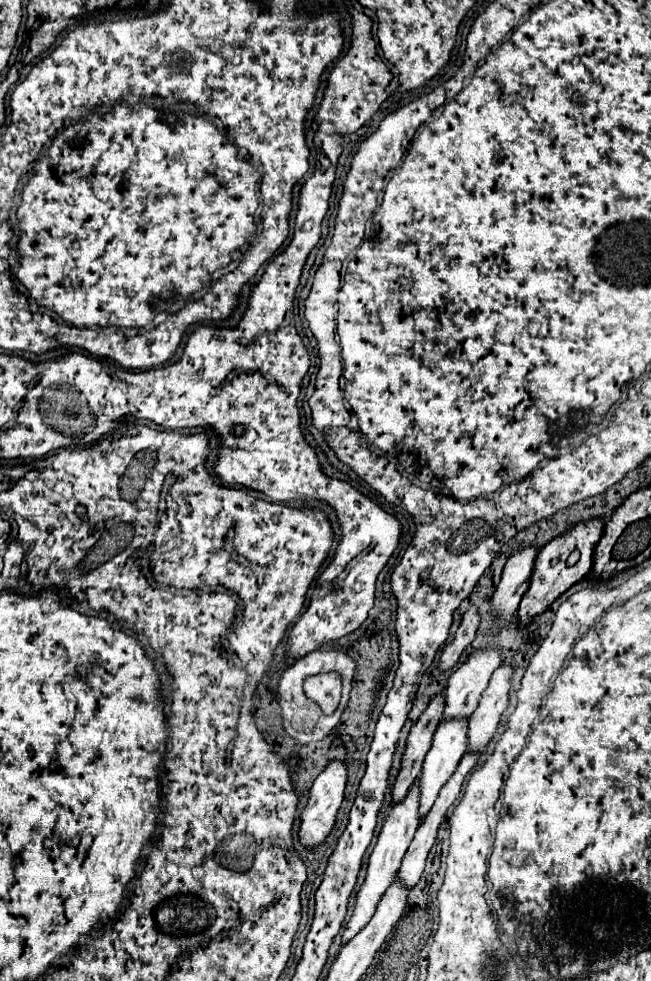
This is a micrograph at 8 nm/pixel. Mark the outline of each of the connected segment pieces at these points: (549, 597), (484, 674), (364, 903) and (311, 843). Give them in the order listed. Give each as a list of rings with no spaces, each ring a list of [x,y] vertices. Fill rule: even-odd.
[[[601,518],[581,522],[575,528],[571,528],[569,532],[565,532],[565,534],[557,536],[555,540],[551,540],[547,546],[543,546],[537,552],[535,572],[531,574],[531,584],[529,584],[527,592],[523,594],[523,600],[521,600],[519,610],[517,610],[517,628],[525,628],[535,616],[545,612],[551,606],[551,602],[555,602],[565,590],[569,590],[573,584],[577,584],[579,580],[583,580],[589,574],[593,546],[597,544],[599,536],[603,534],[603,526],[605,526],[605,522]],[[573,552],[579,552],[579,560],[569,566],[567,560]]]
[[[477,650],[449,678],[441,720],[467,718],[477,708],[491,674],[499,668],[499,650]]]
[[[413,784],[411,790],[409,790],[409,794],[405,796],[405,800],[399,802],[399,804],[395,804],[395,806],[391,808],[389,816],[385,818],[385,824],[383,824],[383,828],[381,828],[381,834],[379,834],[379,838],[377,838],[377,844],[375,844],[375,848],[373,848],[373,852],[371,852],[371,856],[369,856],[367,876],[365,876],[365,882],[361,884],[361,888],[359,888],[359,892],[357,892],[353,914],[351,914],[347,926],[345,926],[343,934],[341,934],[341,946],[345,946],[347,940],[351,940],[351,938],[371,920],[371,916],[373,916],[373,912],[375,912],[381,896],[385,894],[385,890],[387,890],[387,888],[391,886],[391,882],[395,880],[395,874],[397,874],[397,870],[399,870],[399,866],[401,866],[401,858],[403,858],[403,854],[407,852],[407,848],[409,848],[409,844],[411,844],[411,840],[413,840],[413,836],[415,836],[415,830],[419,828],[417,808],[419,808],[419,788],[417,788],[417,784]]]
[[[329,762],[329,766],[317,776],[309,790],[309,802],[301,814],[299,844],[303,848],[317,848],[325,840],[335,824],[337,810],[343,802],[347,784],[345,762]]]

